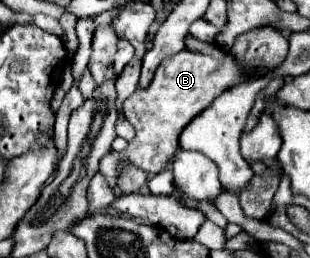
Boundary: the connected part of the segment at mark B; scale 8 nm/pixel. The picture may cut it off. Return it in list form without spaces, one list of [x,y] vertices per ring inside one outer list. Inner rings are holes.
[[[182,49],[180,53],[164,59],[152,83],[144,91],[134,91],[124,101],[124,113],[130,125],[136,129],[136,137],[128,143],[126,151],[120,153],[108,153],[100,161],[100,173],[106,177],[106,181],[114,187],[118,173],[120,173],[120,161],[130,163],[142,171],[148,173],[160,173],[166,169],[172,155],[178,151],[178,135],[180,131],[200,113],[204,111],[220,91],[244,83],[242,79],[236,79],[236,61],[232,55],[226,55],[224,59],[214,59],[208,55],[192,53],[188,49]]]

